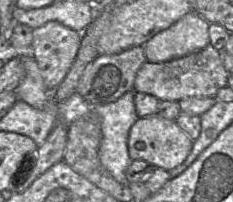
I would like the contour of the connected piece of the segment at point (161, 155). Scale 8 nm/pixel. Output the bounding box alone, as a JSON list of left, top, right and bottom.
[128,115,193,171]

